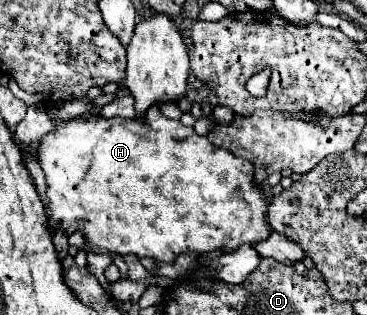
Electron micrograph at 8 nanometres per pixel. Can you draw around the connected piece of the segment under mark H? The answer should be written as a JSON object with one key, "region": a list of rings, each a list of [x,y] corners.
{"region":[[[157,105],[149,107],[145,113],[145,119],[121,119],[121,117],[101,117],[101,115],[91,115],[91,117],[75,117],[75,119],[61,119],[61,117],[51,117],[51,123],[55,129],[47,135],[41,137],[41,143],[37,147],[37,161],[45,173],[47,181],[47,197],[49,197],[49,221],[47,227],[53,231],[63,231],[65,235],[71,235],[75,231],[81,231],[85,241],[93,247],[103,249],[105,253],[115,253],[115,255],[137,255],[137,257],[153,257],[157,261],[173,261],[179,253],[187,251],[197,251],[197,253],[209,253],[213,249],[223,247],[225,251],[235,251],[243,243],[253,243],[267,239],[271,229],[265,223],[265,211],[267,211],[267,201],[261,193],[261,189],[253,183],[253,163],[241,157],[235,157],[231,151],[215,147],[209,143],[205,137],[197,135],[193,127],[183,127],[181,121],[167,119]]]}

